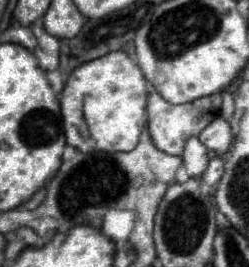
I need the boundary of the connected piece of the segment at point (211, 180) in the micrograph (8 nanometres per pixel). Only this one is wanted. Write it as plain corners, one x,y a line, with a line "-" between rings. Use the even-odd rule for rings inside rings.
215,156
215,158
211,158
211,162
209,162
205,174
201,176
201,180
207,182
207,184
217,184
221,180
221,176
223,176
223,160

